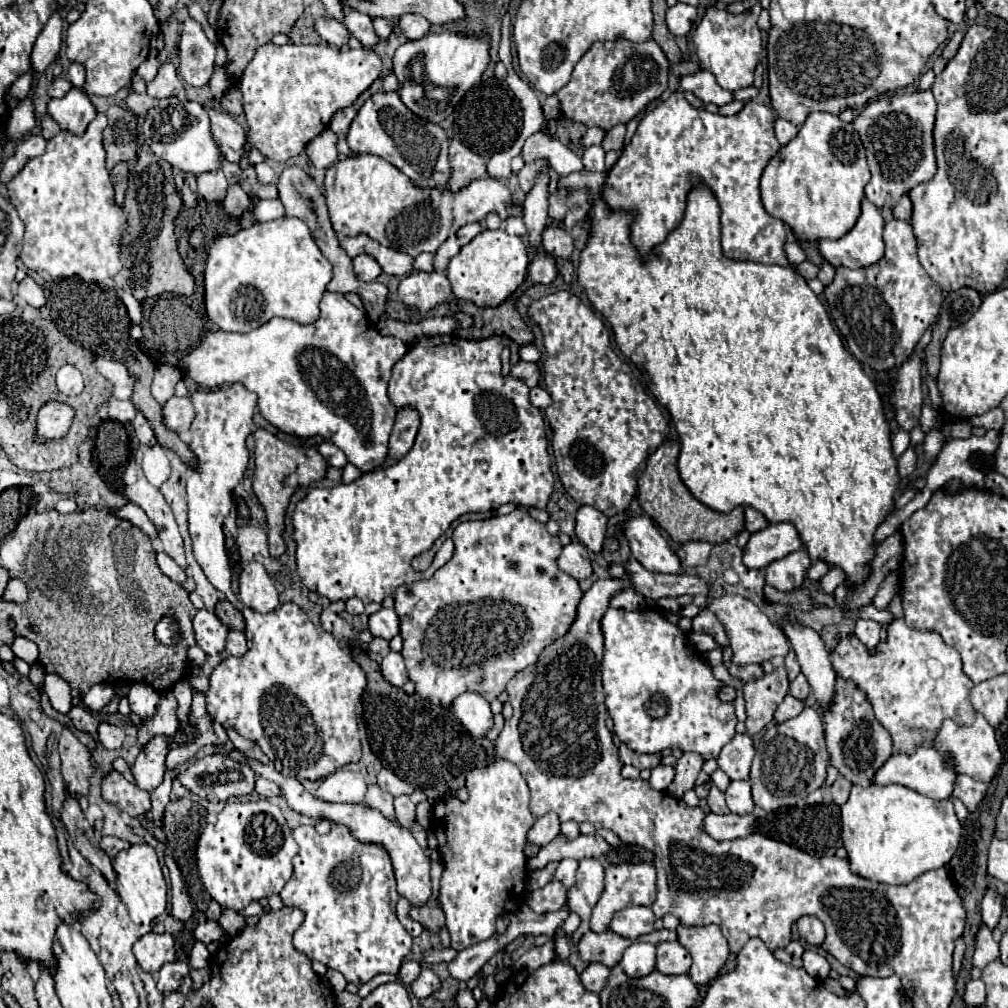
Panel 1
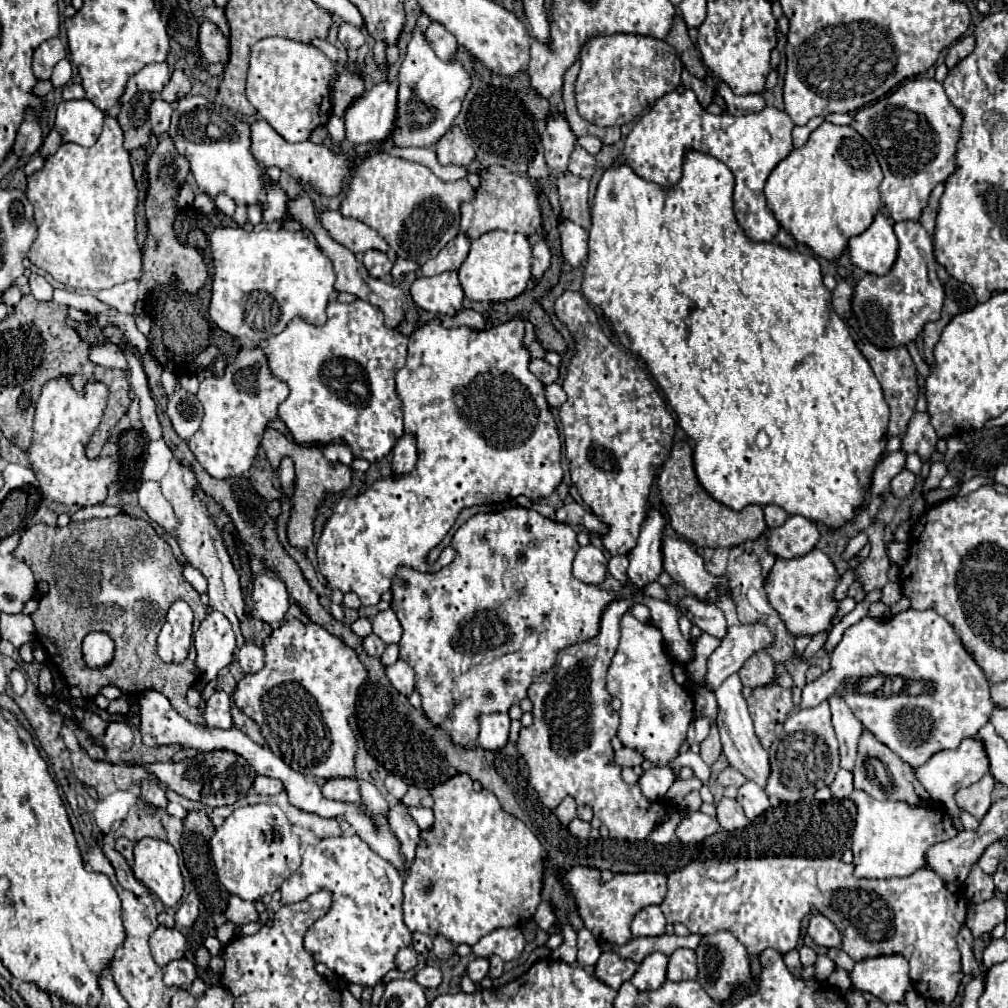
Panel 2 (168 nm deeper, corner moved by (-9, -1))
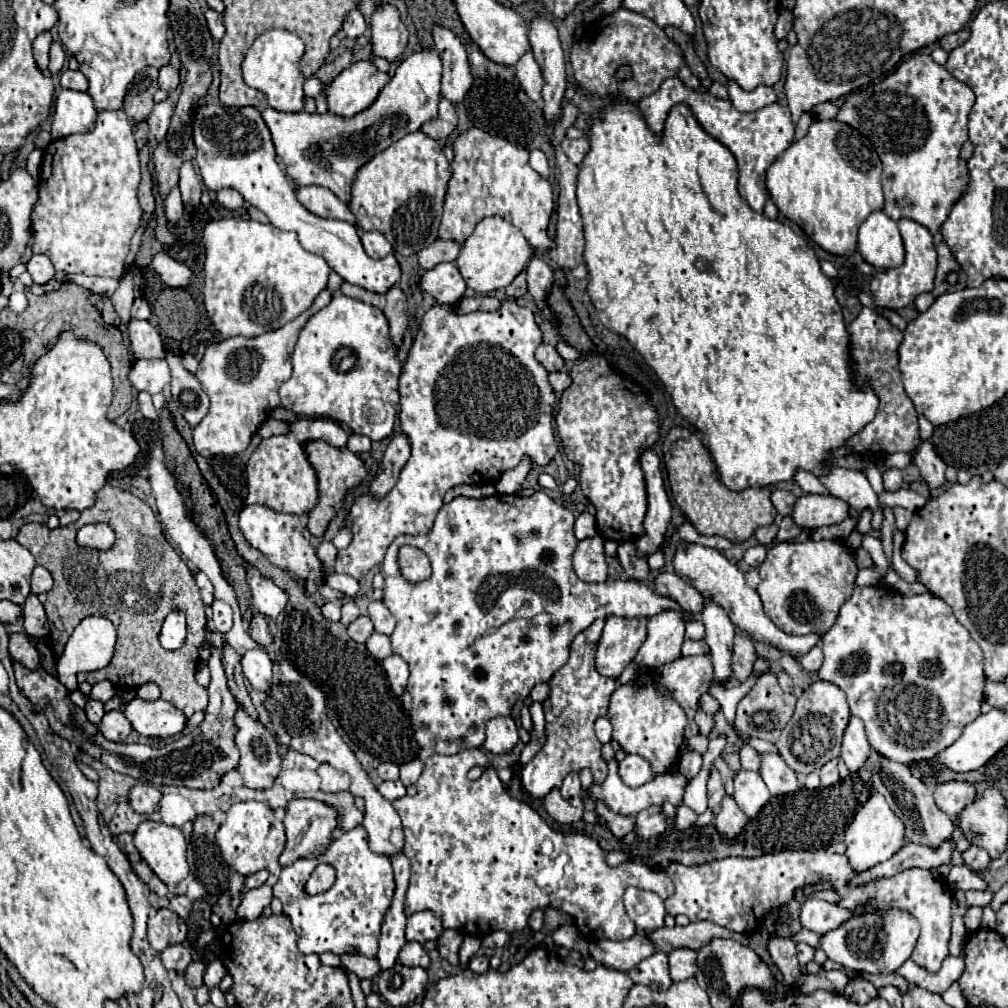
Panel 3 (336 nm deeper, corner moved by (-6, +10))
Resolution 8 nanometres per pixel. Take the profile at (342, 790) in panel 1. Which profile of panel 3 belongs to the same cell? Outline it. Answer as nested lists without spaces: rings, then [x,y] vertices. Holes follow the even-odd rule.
[[[321,764],[317,768],[317,774],[321,776],[321,790],[323,792],[341,792],[341,790],[349,790],[349,774],[347,772],[341,772],[341,770],[335,770],[333,766],[329,764]]]

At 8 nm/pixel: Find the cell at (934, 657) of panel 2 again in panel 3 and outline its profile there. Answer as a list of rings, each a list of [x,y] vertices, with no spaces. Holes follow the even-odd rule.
[[[857,586],[853,596],[839,608],[835,624],[823,634],[821,642],[825,662],[819,678],[845,690],[851,714],[863,720],[871,748],[883,758],[901,764],[929,760],[951,746],[963,728],[981,714],[979,706],[985,688],[983,650],[939,596],[929,592],[903,596],[889,586]]]

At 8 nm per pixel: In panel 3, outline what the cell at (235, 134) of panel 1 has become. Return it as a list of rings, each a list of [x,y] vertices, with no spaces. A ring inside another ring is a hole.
[[[419,50],[405,58],[391,82],[383,86],[379,98],[359,114],[351,118],[339,118],[325,112],[279,112],[267,108],[263,120],[271,130],[277,156],[287,168],[287,176],[299,186],[323,186],[329,188],[341,202],[349,204],[351,184],[361,166],[365,166],[375,154],[403,138],[407,132],[415,132],[423,122],[437,116],[437,102],[441,98],[441,60],[437,50]]]

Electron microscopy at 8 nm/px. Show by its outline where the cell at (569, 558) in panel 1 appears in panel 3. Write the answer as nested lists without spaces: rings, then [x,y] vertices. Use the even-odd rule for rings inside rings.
[[[595,536],[581,540],[573,556],[575,574],[583,582],[605,582],[607,580],[607,562],[603,552],[603,538]]]

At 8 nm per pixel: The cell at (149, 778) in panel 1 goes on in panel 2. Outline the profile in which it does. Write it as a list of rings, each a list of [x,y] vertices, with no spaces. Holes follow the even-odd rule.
[[[144,779],[142,781],[142,797],[146,801],[150,801],[152,805],[160,807],[160,809],[164,809],[168,805],[168,799],[164,795],[162,785],[158,785],[158,781],[154,781],[154,779]]]

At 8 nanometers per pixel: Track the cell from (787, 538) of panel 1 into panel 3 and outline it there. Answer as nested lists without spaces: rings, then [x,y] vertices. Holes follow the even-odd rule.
[[[807,494],[797,500],[791,516],[795,524],[801,528],[819,528],[819,526],[831,526],[843,522],[845,518],[849,518],[849,510],[851,506],[847,502],[831,494],[825,496]]]

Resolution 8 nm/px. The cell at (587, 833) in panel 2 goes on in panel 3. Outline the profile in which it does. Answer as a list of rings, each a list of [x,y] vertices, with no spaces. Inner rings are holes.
[[[559,788],[551,790],[551,794],[545,794],[541,798],[543,806],[547,808],[549,816],[559,824],[571,824],[581,820],[583,816],[583,800],[581,798],[569,798],[565,800],[559,792]]]

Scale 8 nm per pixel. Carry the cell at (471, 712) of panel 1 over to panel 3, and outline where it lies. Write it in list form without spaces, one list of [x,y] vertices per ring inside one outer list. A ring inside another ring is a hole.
[[[499,716],[499,718],[491,718],[487,722],[487,738],[483,744],[483,748],[487,752],[509,754],[509,752],[513,752],[517,742],[519,742],[519,734],[517,734],[517,726],[515,726],[513,718]]]

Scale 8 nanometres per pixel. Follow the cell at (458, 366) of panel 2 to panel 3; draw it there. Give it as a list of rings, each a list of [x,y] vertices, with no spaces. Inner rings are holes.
[[[505,300],[503,306],[497,312],[469,312],[469,314],[455,314],[439,304],[435,304],[421,322],[421,328],[413,340],[413,346],[409,350],[407,362],[403,366],[401,378],[399,378],[399,394],[401,394],[401,402],[399,402],[399,420],[401,420],[401,428],[409,438],[411,444],[411,458],[407,460],[407,464],[403,466],[399,480],[395,484],[395,488],[381,500],[375,500],[373,496],[365,494],[361,498],[355,500],[355,504],[351,506],[349,512],[349,520],[351,520],[351,528],[353,528],[353,542],[349,544],[349,548],[339,550],[337,560],[335,560],[335,570],[341,574],[349,574],[353,578],[363,578],[373,566],[383,562],[383,554],[387,550],[387,546],[393,542],[393,538],[401,536],[401,534],[427,534],[433,526],[433,520],[439,512],[439,508],[443,506],[443,496],[449,488],[457,486],[457,484],[491,484],[497,478],[501,478],[501,474],[505,470],[515,468],[521,458],[525,454],[529,454],[533,458],[535,464],[545,466],[557,452],[557,442],[555,442],[555,432],[553,432],[553,404],[555,404],[555,392],[551,388],[551,384],[547,382],[547,370],[541,366],[541,362],[535,360],[535,350],[541,344],[541,330],[533,320],[533,312],[525,306],[519,306],[515,300]]]

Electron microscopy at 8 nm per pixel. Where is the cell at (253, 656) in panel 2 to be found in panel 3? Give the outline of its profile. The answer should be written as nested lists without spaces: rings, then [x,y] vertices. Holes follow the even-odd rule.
[[[255,648],[255,650],[249,650],[243,660],[243,674],[245,678],[249,680],[249,684],[259,690],[259,692],[265,692],[265,694],[271,694],[271,682],[273,682],[273,666],[275,662],[271,660],[271,656],[261,650],[261,648]]]

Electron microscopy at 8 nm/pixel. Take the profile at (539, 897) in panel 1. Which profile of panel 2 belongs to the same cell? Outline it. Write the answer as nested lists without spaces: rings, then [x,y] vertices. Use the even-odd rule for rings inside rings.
[[[546,899],[540,901],[538,911],[536,911],[536,915],[534,915],[534,921],[536,921],[538,927],[544,929],[544,931],[548,931],[548,929],[554,925],[554,907],[550,905],[550,901],[546,901]]]

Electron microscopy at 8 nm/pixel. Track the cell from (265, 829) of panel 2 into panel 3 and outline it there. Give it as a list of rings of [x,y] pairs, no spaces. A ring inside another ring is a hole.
[[[257,800],[251,802],[237,802],[229,808],[225,822],[221,824],[217,832],[217,844],[221,848],[221,854],[225,862],[235,870],[245,874],[257,872],[261,868],[267,868],[269,860],[283,852],[285,846],[285,830],[283,822],[275,818],[273,810]]]

